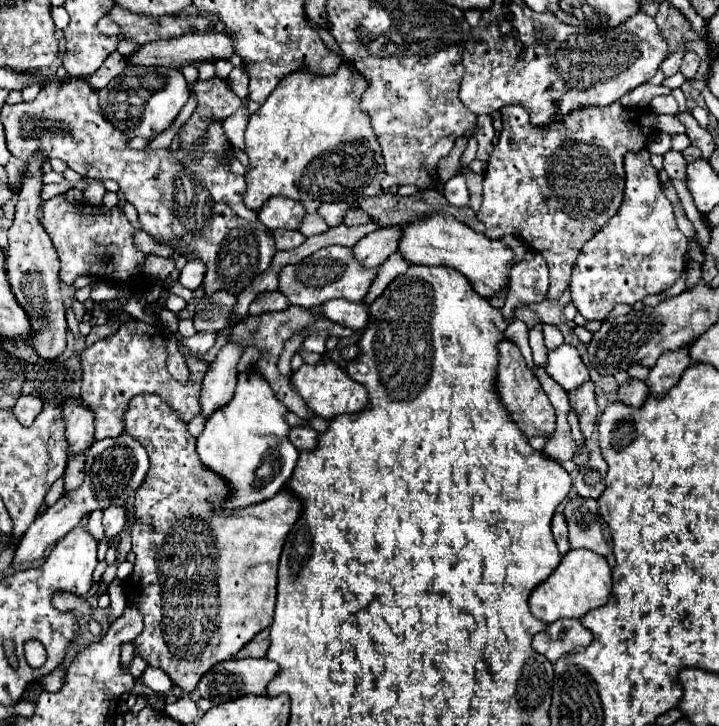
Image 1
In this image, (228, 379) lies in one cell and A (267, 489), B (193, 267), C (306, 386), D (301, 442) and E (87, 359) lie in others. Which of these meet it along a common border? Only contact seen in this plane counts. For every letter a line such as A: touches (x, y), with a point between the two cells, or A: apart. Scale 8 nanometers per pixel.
A: touches (228, 400)
B: apart
C: apart
D: apart
E: touches (201, 389)

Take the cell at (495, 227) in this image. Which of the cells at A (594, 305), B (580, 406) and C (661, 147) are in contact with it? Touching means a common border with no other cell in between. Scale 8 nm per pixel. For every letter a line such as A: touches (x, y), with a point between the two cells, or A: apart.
A: touches (610, 218)
B: apart
C: touches (656, 132)

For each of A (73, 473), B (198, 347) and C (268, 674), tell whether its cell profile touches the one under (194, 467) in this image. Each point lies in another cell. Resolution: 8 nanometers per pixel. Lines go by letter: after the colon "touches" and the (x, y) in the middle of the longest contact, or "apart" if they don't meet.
A: apart
B: apart
C: touches (212, 665)

